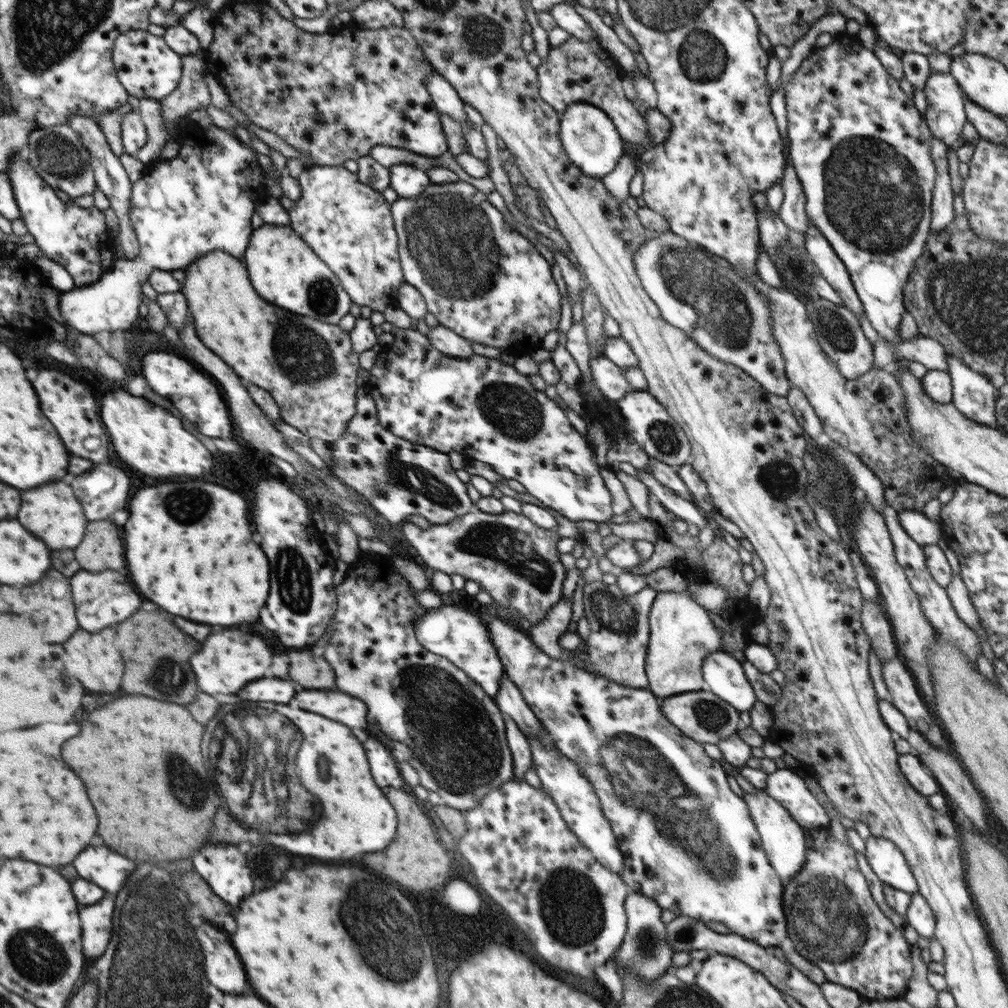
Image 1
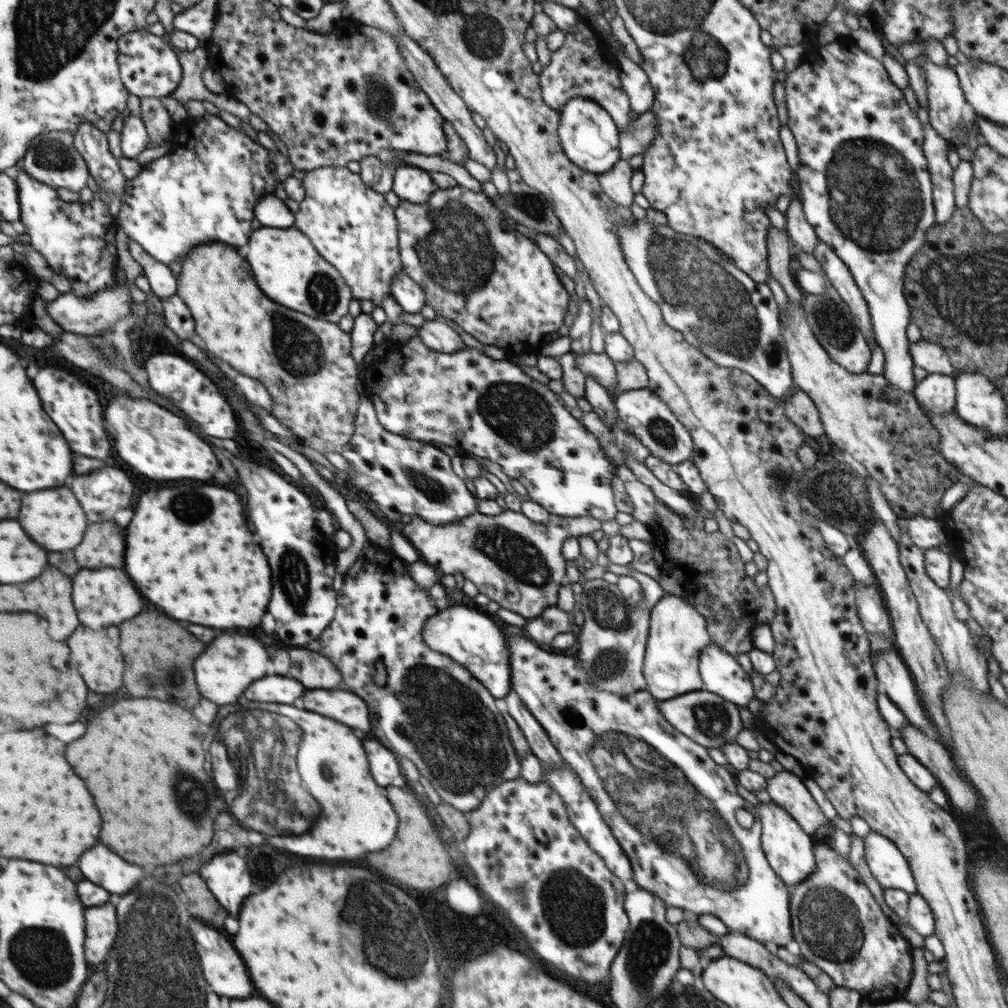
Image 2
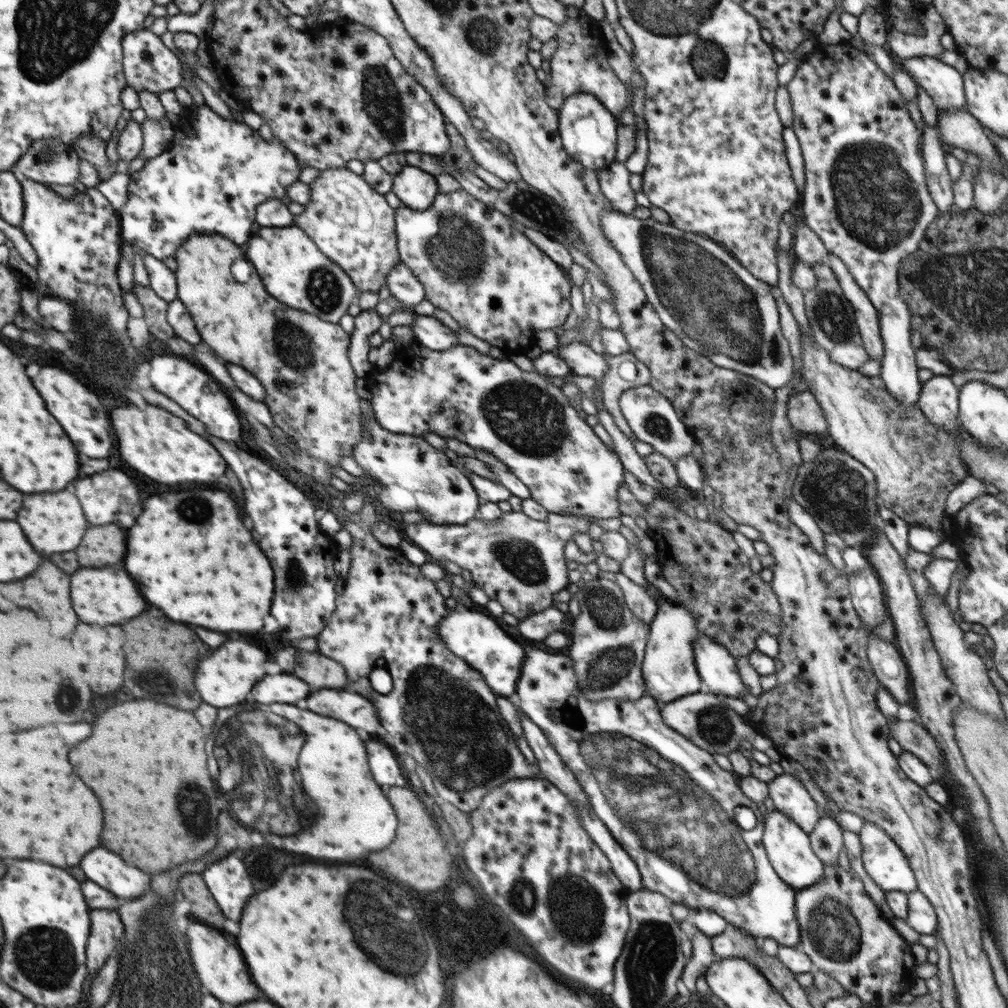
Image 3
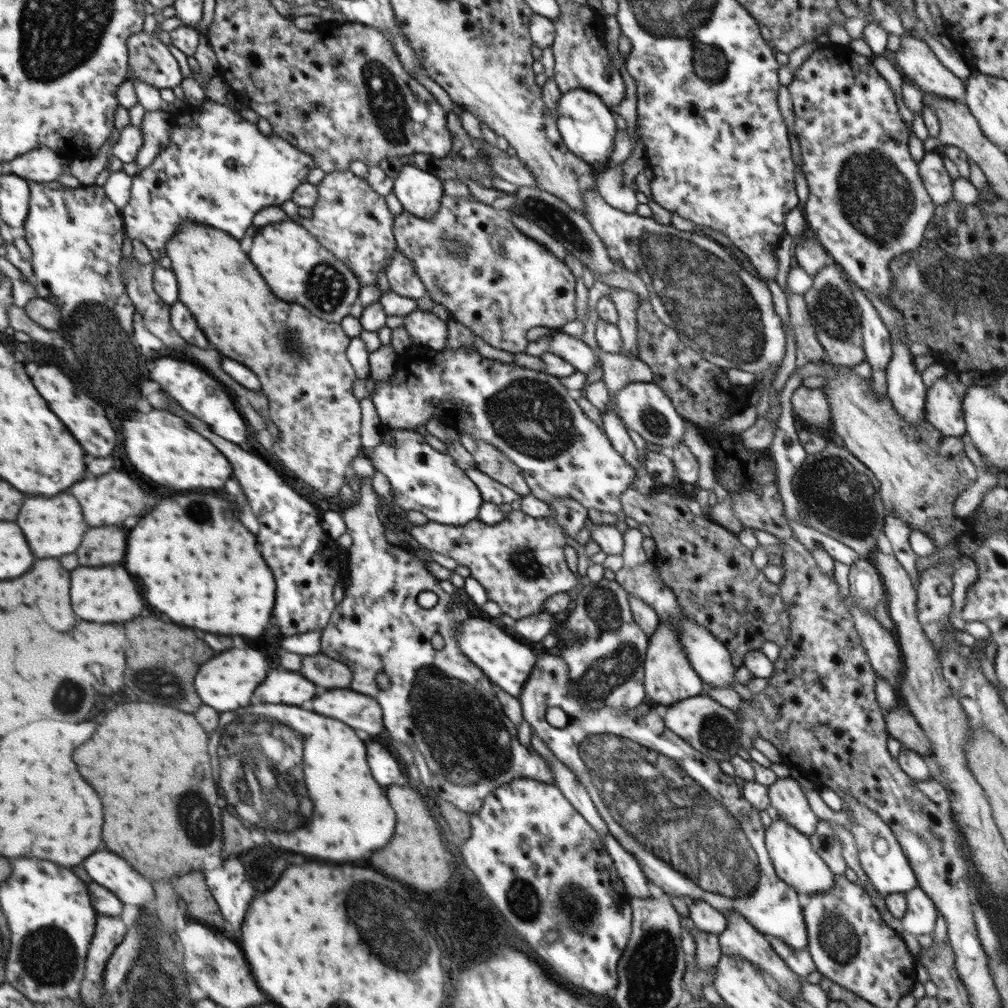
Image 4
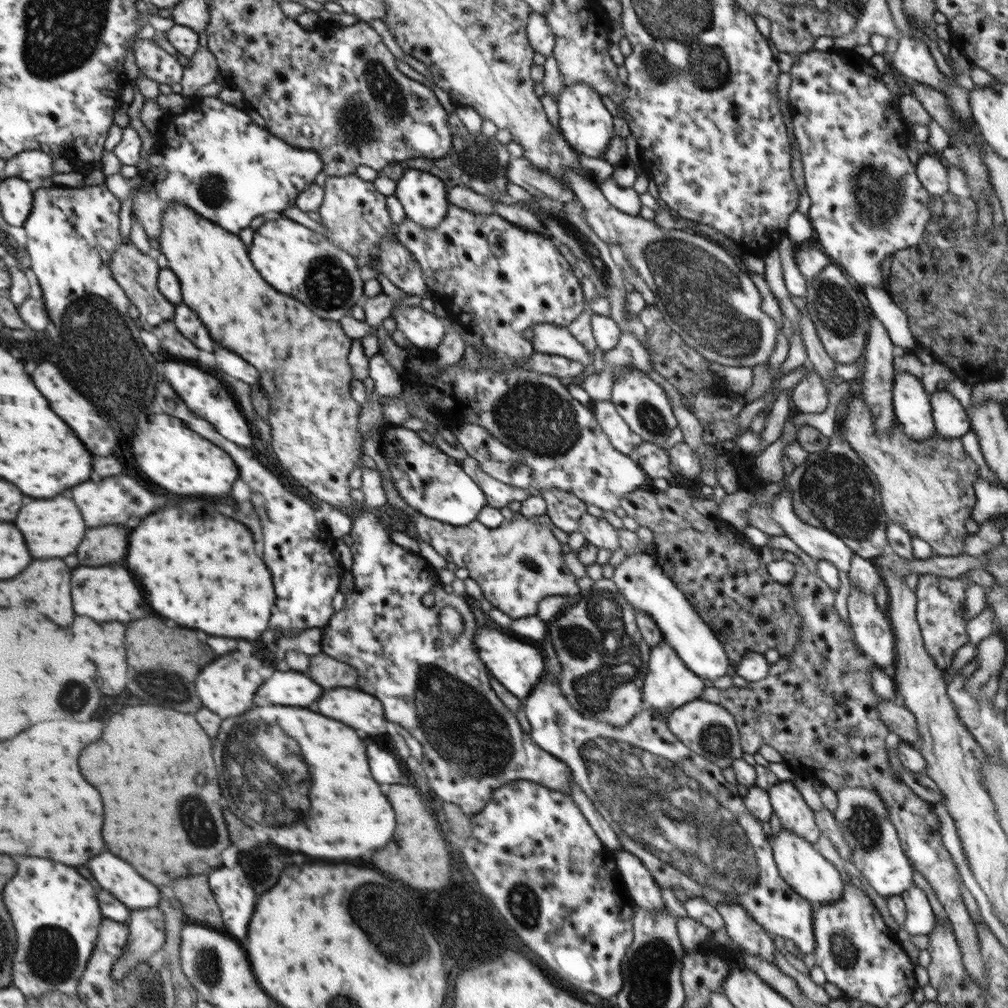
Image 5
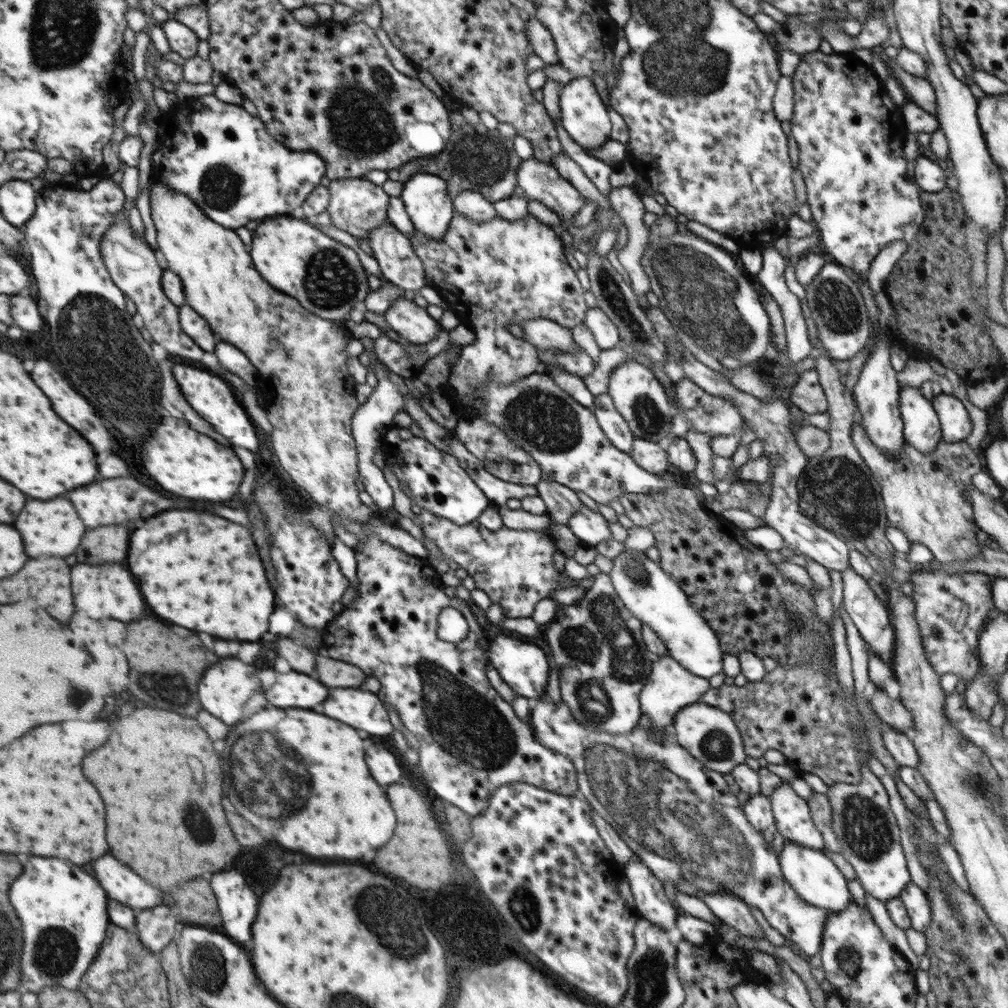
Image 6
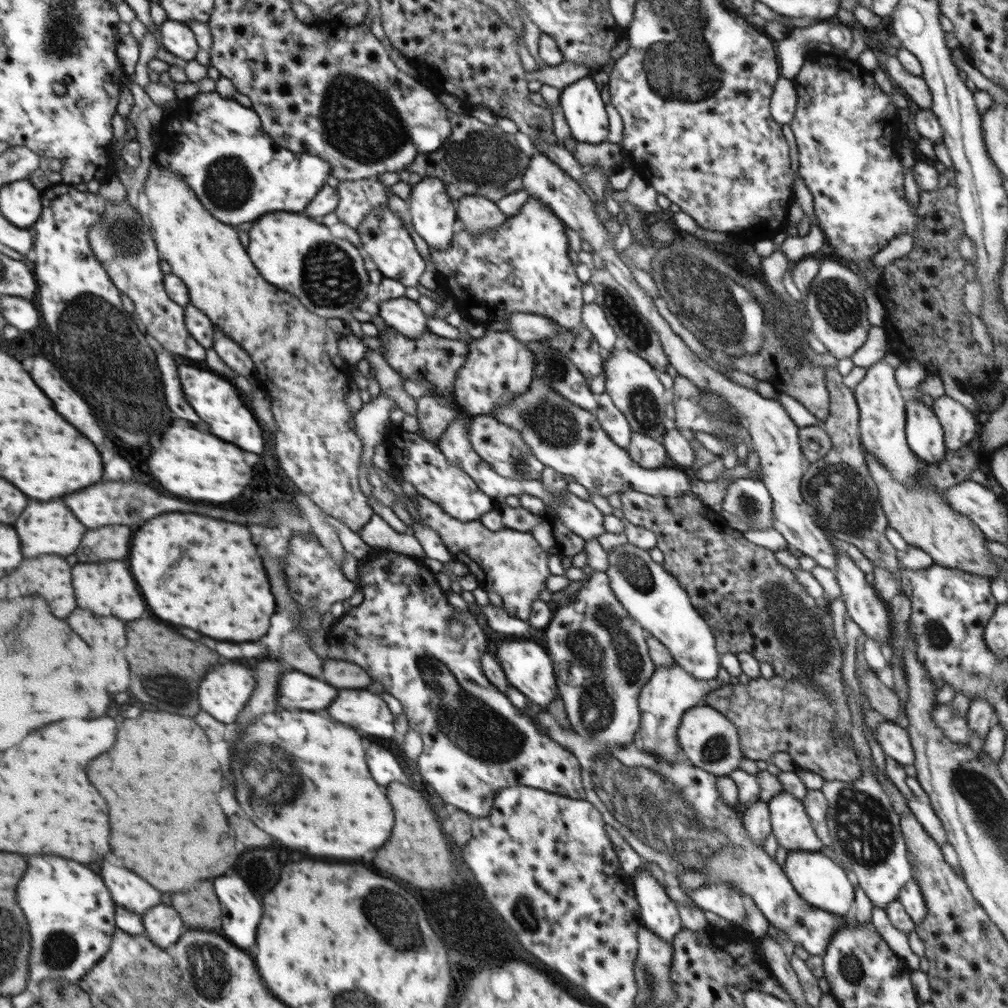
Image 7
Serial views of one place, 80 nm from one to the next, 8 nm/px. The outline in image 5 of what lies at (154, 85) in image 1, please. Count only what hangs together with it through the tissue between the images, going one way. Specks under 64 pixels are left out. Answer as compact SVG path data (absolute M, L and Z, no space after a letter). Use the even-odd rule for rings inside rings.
M156 38L136 39L134 45L134 56L142 77L155 80L158 84L178 84L183 77L183 66L176 57L166 53Z

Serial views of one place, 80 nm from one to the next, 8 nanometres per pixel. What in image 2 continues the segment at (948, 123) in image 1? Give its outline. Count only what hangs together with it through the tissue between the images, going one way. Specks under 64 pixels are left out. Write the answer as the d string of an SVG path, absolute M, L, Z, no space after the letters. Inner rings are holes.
M928 60L921 64L921 69L924 71L924 78L927 84L928 93L928 111L930 126L936 130L946 141L954 139L954 129L960 126L962 121L962 108L966 106L961 82L953 67L946 65L936 65Z

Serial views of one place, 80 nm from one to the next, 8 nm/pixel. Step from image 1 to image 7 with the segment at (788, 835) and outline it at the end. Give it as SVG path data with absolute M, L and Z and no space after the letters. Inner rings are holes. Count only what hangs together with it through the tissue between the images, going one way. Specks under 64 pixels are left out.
M790 850L783 869L796 892L808 904L838 917L846 917L852 910L854 886L848 881L844 868L821 851Z

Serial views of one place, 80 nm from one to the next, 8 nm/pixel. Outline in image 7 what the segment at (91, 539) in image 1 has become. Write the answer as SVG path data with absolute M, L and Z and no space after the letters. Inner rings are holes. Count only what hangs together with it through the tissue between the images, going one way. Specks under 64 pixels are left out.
M104 526L88 530L76 550L80 562L122 560L128 556L132 532L128 526Z

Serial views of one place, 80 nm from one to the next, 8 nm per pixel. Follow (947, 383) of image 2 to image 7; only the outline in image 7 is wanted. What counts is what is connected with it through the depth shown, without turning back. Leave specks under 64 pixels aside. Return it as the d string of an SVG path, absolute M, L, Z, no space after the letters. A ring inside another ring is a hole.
M944 395L934 399L931 408L942 425L947 450L959 450L975 440L980 420L960 402Z

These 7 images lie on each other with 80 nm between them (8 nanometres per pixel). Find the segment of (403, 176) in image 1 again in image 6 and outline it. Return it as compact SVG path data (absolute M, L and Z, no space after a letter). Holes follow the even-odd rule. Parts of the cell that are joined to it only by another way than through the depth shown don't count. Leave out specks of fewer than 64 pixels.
M412 175L403 183L400 198L415 230L429 239L444 238L455 212L446 181L436 175Z

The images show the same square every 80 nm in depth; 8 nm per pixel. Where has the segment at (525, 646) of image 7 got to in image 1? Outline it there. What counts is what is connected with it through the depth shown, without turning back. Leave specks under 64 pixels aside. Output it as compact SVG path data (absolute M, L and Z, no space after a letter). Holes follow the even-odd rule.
M450 605L428 609L426 614L414 623L414 632L416 639L424 648L448 659L472 681L478 683L488 696L496 698L500 690L500 679L505 674L504 666L497 648L492 644L488 627L482 622L478 613L469 608Z

